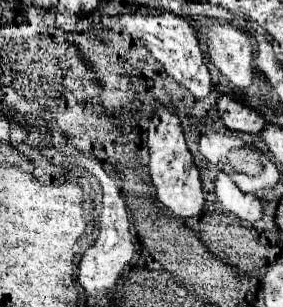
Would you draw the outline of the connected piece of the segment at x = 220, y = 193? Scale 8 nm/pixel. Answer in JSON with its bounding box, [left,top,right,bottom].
[213,173,263,221]

